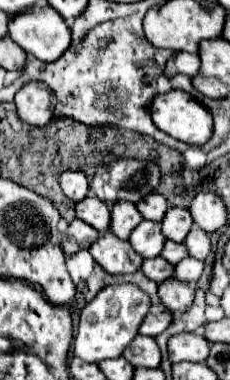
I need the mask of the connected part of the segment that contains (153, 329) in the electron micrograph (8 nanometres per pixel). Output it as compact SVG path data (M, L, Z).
M162 311L162 313L158 313L158 315L148 313L148 315L144 317L144 321L140 323L138 333L140 333L140 335L154 337L154 335L158 335L160 331L164 331L164 329L170 325L170 319L172 319L172 315L170 315L168 311Z

